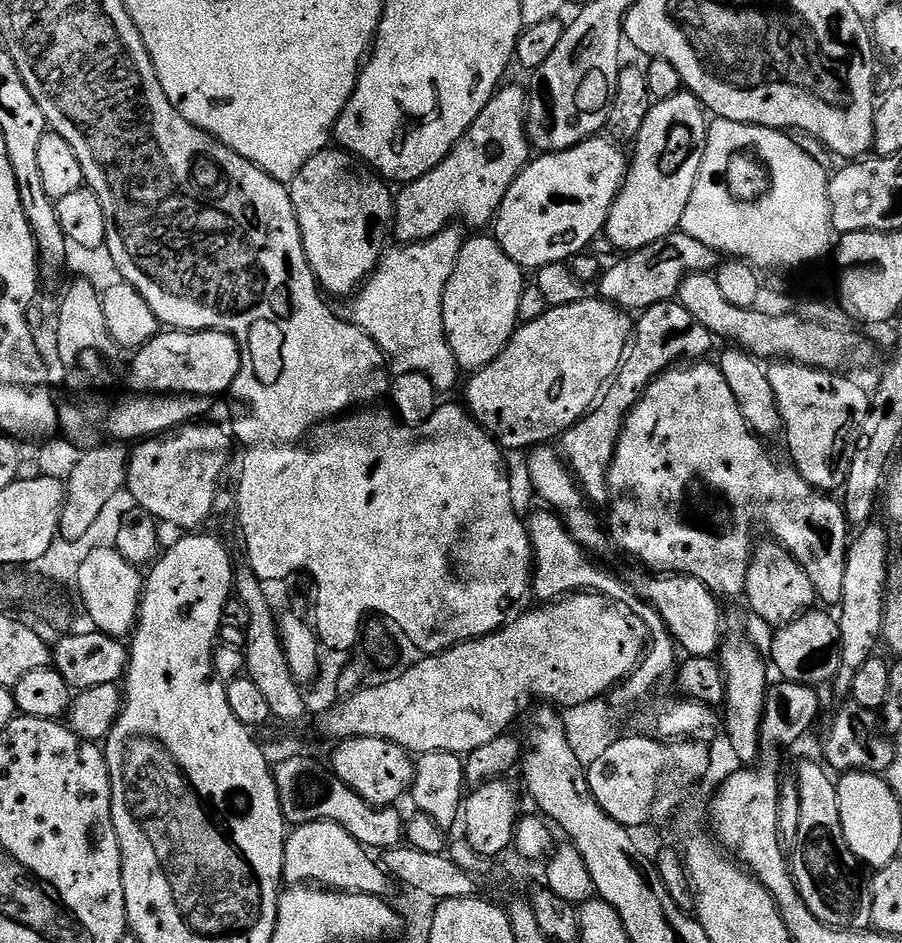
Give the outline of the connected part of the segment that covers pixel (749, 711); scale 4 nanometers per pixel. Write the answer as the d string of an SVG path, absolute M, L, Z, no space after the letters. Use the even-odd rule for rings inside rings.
M730 636L721 643L718 653L718 663L724 669L726 682L722 726L728 730L728 744L732 747L733 754L744 763L741 765L752 766L760 758L760 727L764 721L764 703L770 691L770 668L765 657L764 660L760 657L759 650L746 637Z

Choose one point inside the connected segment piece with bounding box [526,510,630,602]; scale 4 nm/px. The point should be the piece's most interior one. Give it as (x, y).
(561, 566)

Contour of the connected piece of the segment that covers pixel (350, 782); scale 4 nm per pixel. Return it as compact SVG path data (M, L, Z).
M355 736L349 740L339 741L332 752L332 775L346 786L350 786L368 804L376 807L391 807L403 793L411 789L414 775L414 760L406 749L389 740Z

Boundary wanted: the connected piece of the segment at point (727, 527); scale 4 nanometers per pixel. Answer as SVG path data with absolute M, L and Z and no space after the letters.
M688 362L683 366L673 366L668 371L663 372L655 382L648 386L642 394L642 398L632 407L632 413L624 420L624 429L618 438L616 453L612 459L612 465L608 467L608 498L610 507L607 509L606 528L610 533L610 540L624 552L629 552L636 560L641 560L645 569L657 574L667 574L677 572L683 576L693 576L702 582L711 592L715 592L717 597L724 596L744 596L744 583L746 582L746 570L748 563L752 560L754 543L752 544L752 524L751 520L757 520L775 543L781 544L794 559L810 574L810 582L814 582L817 601L821 605L832 604L839 606L842 602L842 589L846 578L846 554L850 543L850 525L844 515L844 506L839 499L831 495L819 492L798 470L793 468L787 459L779 460L765 441L752 431L752 427L742 416L742 410L738 408L738 398L734 398L734 390L726 383L726 378L722 378L719 367L715 363L708 362Z

